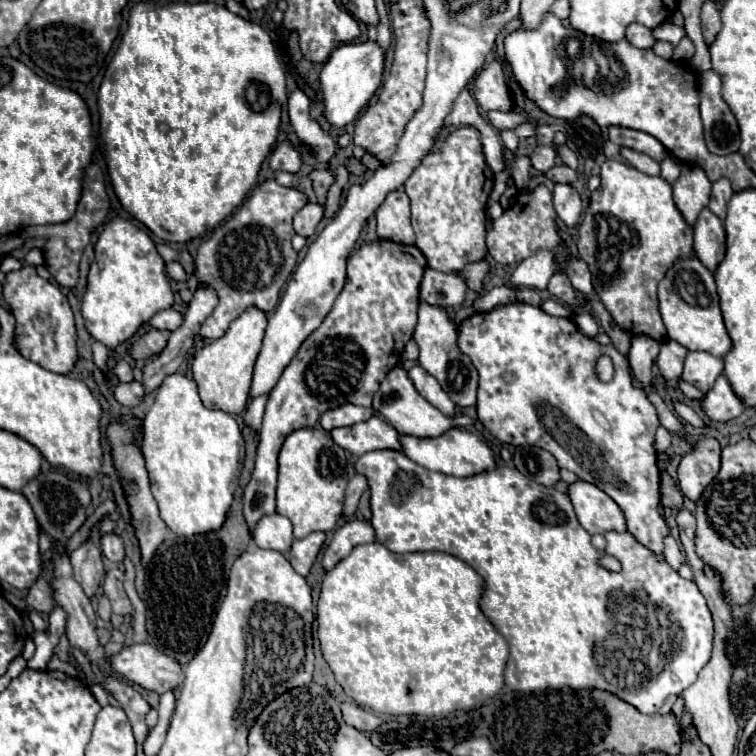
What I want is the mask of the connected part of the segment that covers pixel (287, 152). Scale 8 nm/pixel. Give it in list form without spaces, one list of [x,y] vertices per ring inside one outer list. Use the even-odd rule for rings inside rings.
[[[290,140],[280,142],[270,156],[270,168],[272,170],[286,170],[286,172],[294,174],[300,170],[300,164],[302,164],[300,152],[292,146]]]

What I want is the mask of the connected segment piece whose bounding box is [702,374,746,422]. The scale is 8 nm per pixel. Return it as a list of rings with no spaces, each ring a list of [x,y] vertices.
[[[724,374],[718,376],[714,388],[702,400],[704,412],[716,422],[730,422],[744,412],[744,402],[732,390],[728,378]]]

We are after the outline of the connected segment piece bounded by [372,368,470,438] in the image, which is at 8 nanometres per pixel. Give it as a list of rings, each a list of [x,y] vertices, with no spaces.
[[[392,368],[392,372],[388,372],[388,376],[380,384],[380,390],[374,394],[372,408],[374,408],[376,416],[380,416],[386,424],[390,424],[392,428],[396,428],[396,432],[408,434],[408,436],[434,438],[434,436],[444,434],[448,428],[454,428],[454,426],[470,426],[470,418],[468,416],[448,418],[438,408],[434,408],[430,402],[426,402],[416,392],[414,384],[408,380],[408,374],[406,374],[404,368]]]

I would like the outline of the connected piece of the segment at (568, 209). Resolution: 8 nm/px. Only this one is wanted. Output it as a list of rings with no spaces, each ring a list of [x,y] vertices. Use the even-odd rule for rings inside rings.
[[[568,184],[554,186],[554,210],[568,228],[578,226],[580,214],[582,214],[582,202],[572,186]]]

